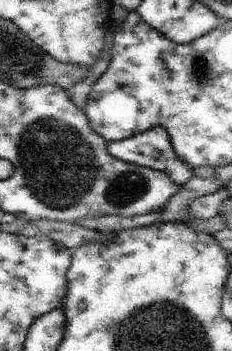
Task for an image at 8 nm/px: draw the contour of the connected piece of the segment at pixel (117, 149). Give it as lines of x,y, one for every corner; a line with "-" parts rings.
159,125
126,140
107,142
107,152
123,162
157,169
179,187
187,184
191,176
196,176
194,167
179,160
177,154
171,151
169,134

